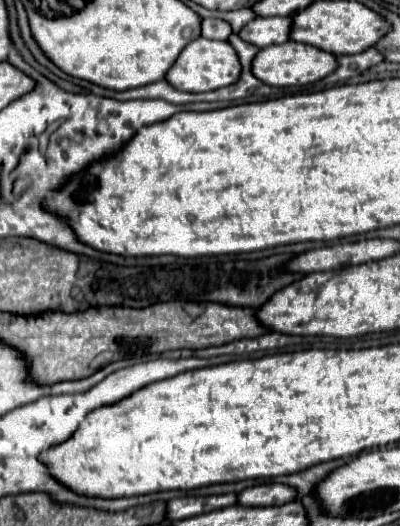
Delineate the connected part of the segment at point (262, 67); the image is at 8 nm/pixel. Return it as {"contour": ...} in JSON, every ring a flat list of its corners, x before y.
{"contour":[[296,41,260,49,260,53,254,57,254,75,258,75,258,79,262,79,262,83,274,85,274,87,308,85,308,83,314,83,314,81,328,77,336,69,338,69,336,55,322,51,318,47,306,45,306,43,296,43]]}

